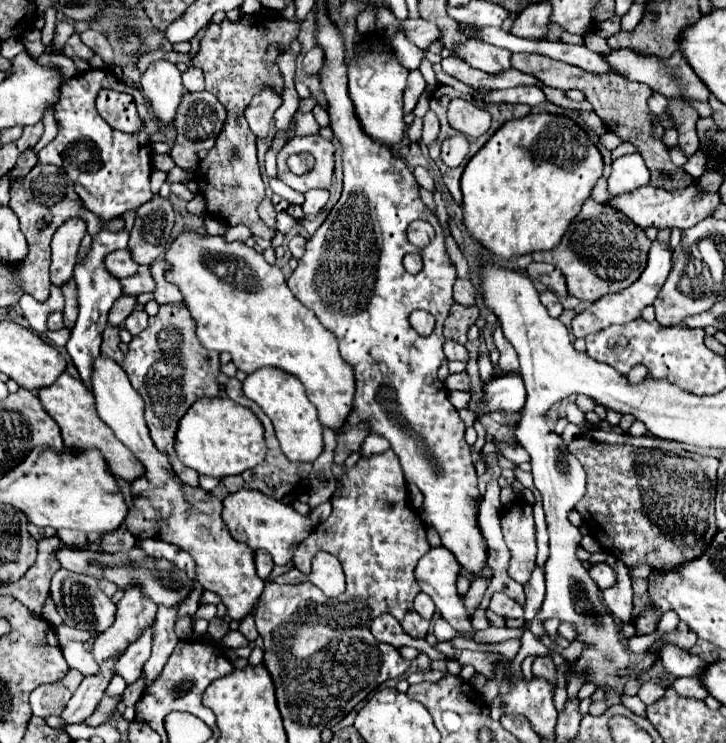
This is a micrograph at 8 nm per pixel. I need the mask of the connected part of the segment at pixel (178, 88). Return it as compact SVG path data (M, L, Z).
M167 60L153 62L141 78L141 90L151 102L151 112L161 128L173 126L177 106L185 94L181 72Z

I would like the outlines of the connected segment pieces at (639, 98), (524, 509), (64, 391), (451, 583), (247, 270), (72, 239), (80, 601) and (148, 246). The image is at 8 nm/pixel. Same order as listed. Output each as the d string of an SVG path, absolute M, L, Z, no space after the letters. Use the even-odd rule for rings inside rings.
M513 54L511 66L517 68L519 72L525 72L525 74L539 78L543 84L547 84L551 88L559 88L559 90L577 88L577 90L581 90L587 96L587 100L593 104L593 108L597 110L597 114L605 122L605 126L611 132L615 132L619 138L623 138L625 142L631 142L639 148L639 152L641 152L641 156L643 156L643 160L651 172L651 184L653 186L665 188L665 190L679 190L685 184L693 182L691 176L687 176L679 166L675 166L669 160L667 146L661 142L665 128L661 126L661 134L659 134L657 116L647 106L647 100L651 96L651 88L647 84L629 82L617 74L593 74L593 72L587 72L583 68L565 64L559 60L549 60L547 56L537 56L537 54ZM663 174L667 174L669 178L661 178Z
M523 502L513 504L511 510L501 518L501 528L505 544L511 552L507 574L515 582L525 584L535 568L535 556L537 556L533 508Z
M63 372L55 384L41 388L37 392L37 398L41 400L43 408L47 408L49 416L59 424L61 428L61 436L67 448L71 450L85 450L85 448L97 448L103 452L111 472L115 472L119 478L123 478L125 482L133 482L137 478L143 476L145 468L143 464L131 454L131 450L127 450L111 432L111 428L99 420L97 412L95 412L95 396L93 392L89 392L89 388L85 384L81 384L81 380L71 378L67 372Z
M443 546L431 548L415 568L415 578L421 586L421 592L431 596L441 616L455 630L473 630L471 620L467 618L465 608L455 590L459 574L461 566L457 558Z
M183 232L169 246L165 260L171 264L167 276L173 284L181 286L185 304L191 316L195 316L197 320L199 342L207 350L229 352L235 366L247 374L265 366L275 366L297 376L307 390L307 398L315 404L319 422L325 428L337 432L347 424L347 416L353 410L355 396L353 368L349 368L349 364L345 364L345 360L341 358L339 342L333 332L329 332L317 320L317 316L313 316L313 312L293 296L293 292L285 284L283 272L277 266L267 264L265 258L255 252L255 248L247 248L243 242L225 244L221 236L199 236L195 232Z
M67 220L61 228L57 228L51 250L53 250L53 262L51 262L51 284L63 286L73 276L73 266L77 262L79 244L87 232L87 226L83 220Z
M65 568L57 570L51 580L51 598L57 604L57 610L63 618L63 624L87 632L105 632L115 622L115 604L99 590L97 580L91 576L73 574Z
M159 194L145 202L135 216L135 224L131 230L131 240L129 240L129 250L133 254L133 260L137 260L137 264L153 264L165 250L167 242L169 242L169 234L173 230L175 224L175 212L171 206L169 198L161 198Z

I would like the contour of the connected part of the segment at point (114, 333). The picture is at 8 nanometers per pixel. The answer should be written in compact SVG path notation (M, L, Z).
M107 324L103 332L103 344L101 344L101 354L113 358L115 362L123 362L123 352L119 350L119 326Z

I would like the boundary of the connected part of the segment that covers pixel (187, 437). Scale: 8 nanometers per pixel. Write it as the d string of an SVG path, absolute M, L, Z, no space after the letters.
M201 398L189 408L189 412L181 418L175 450L183 464L197 470L199 474L213 476L223 480L231 474L241 474L253 466L257 466L267 452L263 440L263 426L257 416L245 408L235 404L229 398Z

